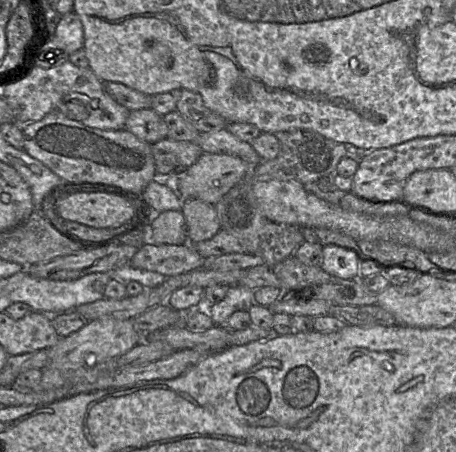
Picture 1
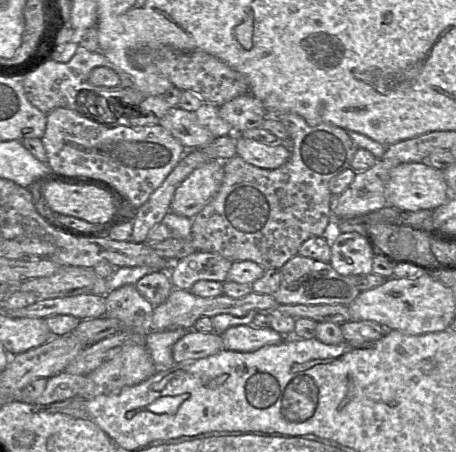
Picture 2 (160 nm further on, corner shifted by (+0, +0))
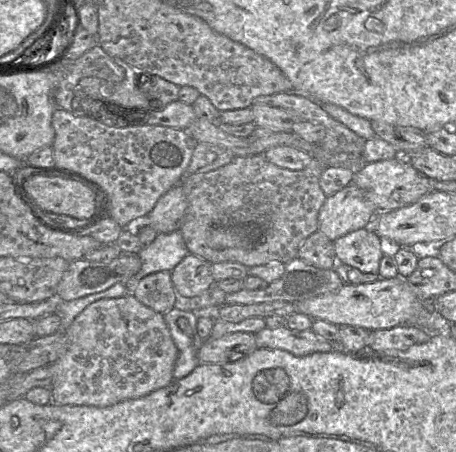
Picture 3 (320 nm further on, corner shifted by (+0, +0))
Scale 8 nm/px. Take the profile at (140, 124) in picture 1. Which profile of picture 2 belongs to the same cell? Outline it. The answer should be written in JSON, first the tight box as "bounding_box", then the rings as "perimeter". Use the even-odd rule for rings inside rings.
{"bounding_box":[159,107,216,150],"perimeter":[[[171,107],[160,119],[159,125],[177,139],[186,150],[196,150],[209,145],[216,138],[198,123],[195,112]]]}

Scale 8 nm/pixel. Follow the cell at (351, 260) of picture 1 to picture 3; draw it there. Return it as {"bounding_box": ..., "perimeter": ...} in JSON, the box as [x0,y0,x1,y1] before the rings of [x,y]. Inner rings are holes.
{"bounding_box":[333,227,387,274],"perimeter":[[[369,227],[350,232],[333,241],[337,263],[378,274],[380,259],[387,249],[383,240]]]}

